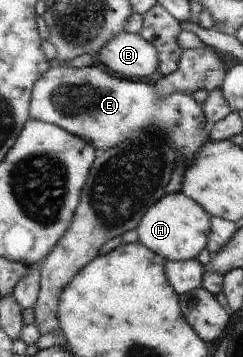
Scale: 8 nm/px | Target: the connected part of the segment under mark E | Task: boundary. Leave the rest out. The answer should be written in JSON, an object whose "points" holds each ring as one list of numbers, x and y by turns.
{"points":[[61,65,60,67,51,67,33,86,33,92,31,92,31,104,29,104,29,117,31,119,38,119,45,121,46,123,53,123,57,126,63,127,65,130,71,131,73,134,79,135,85,142,90,143,95,149,107,150,108,148,114,147,119,143,122,143,126,138,128,139,131,135,140,134,141,130,147,126,151,126,153,130,159,129,164,133,167,133,168,139,176,150,176,160,178,161,180,156,184,158,184,166,186,166,192,161,196,150,204,143,209,141,207,128,204,126,204,114,200,104,197,104,192,95,187,93,173,93,164,97,161,97,153,86,153,80,137,80,137,79,123,79,119,80,117,75,117,80,111,78,107,72,97,72,97,67,83,67,83,68,72,68]]}

